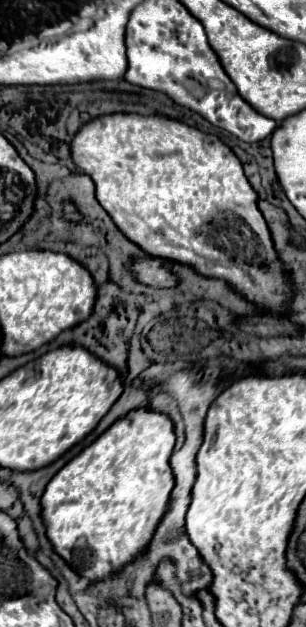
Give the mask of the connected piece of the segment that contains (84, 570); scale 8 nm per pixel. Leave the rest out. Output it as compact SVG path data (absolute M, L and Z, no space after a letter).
M146 409L132 411L128 417L116 421L108 431L104 431L92 445L82 449L46 485L42 495L42 521L46 525L46 537L50 539L52 549L80 577L86 577L92 583L102 581L144 553L154 529L166 513L174 487L174 475L170 469L174 441L174 425L166 415Z

